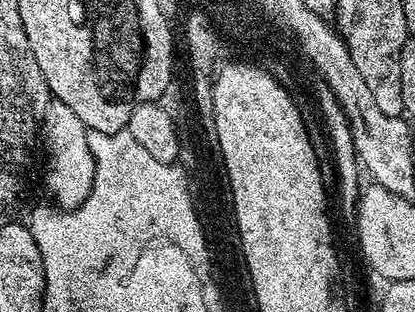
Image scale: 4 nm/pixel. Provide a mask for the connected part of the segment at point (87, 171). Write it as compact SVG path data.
M52 98L47 103L39 135L42 146L43 143L47 146L47 191L55 198L53 203L56 208L73 211L89 197L91 186L94 183L94 157L87 144L88 130L88 127L81 121L81 117L77 117L77 113L73 113L73 109L61 102L60 99Z

